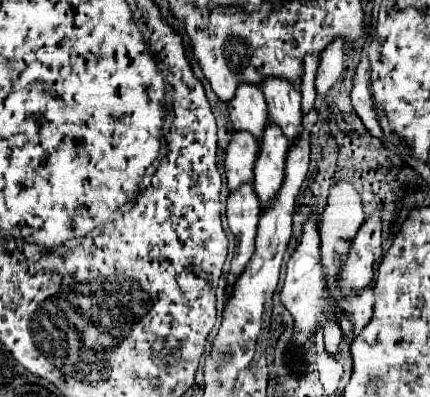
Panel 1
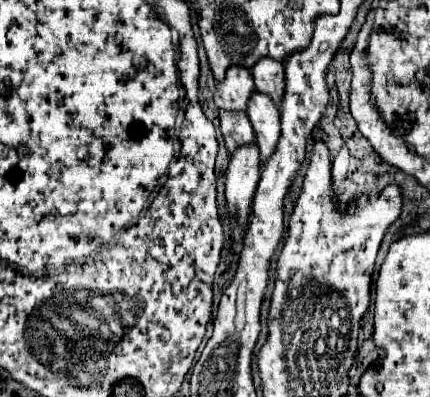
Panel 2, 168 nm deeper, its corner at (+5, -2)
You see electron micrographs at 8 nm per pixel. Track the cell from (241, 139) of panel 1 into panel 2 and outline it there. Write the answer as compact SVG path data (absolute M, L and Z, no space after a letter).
M220 110L220 128L228 154L234 154L242 146L254 144L254 130L246 114L230 114Z

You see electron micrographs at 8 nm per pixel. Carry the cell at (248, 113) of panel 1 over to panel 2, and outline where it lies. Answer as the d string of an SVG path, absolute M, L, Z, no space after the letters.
M230 66L226 78L216 86L214 102L220 110L246 112L254 92L256 88L250 70L244 70L240 66Z

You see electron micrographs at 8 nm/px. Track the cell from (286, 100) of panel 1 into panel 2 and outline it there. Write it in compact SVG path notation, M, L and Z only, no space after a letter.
M260 58L260 62L252 68L252 76L256 90L264 92L276 106L280 106L284 98L284 64L272 58Z

